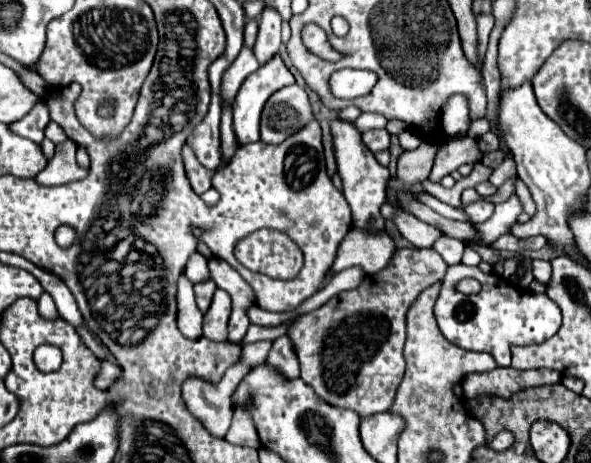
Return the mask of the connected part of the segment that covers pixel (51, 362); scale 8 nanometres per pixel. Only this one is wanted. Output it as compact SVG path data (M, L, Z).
M41 345L34 351L34 362L37 368L43 372L58 370L62 363L62 352L52 345Z

